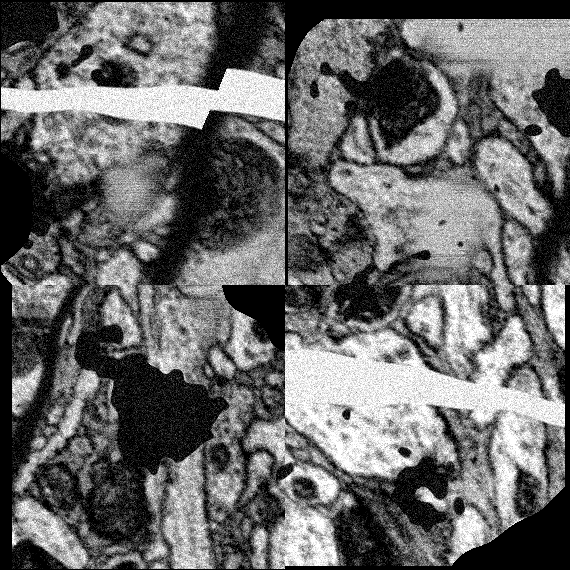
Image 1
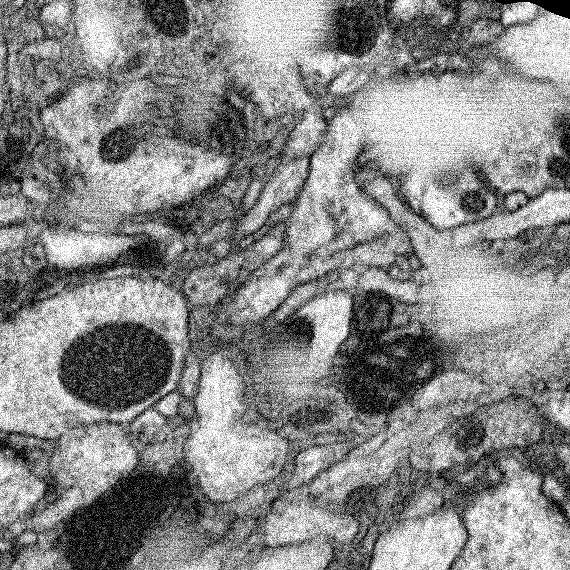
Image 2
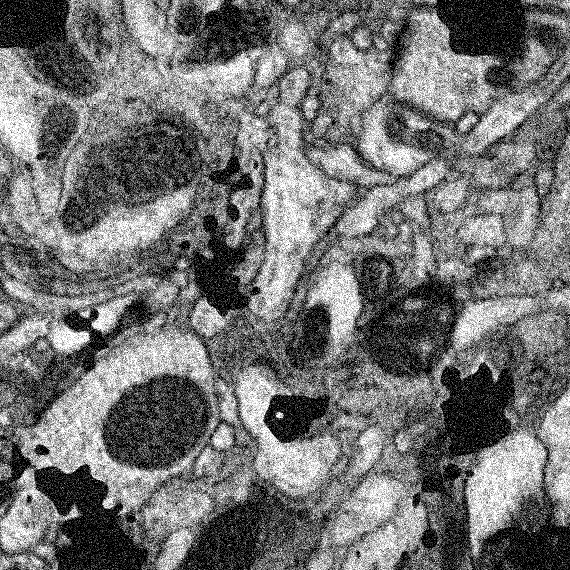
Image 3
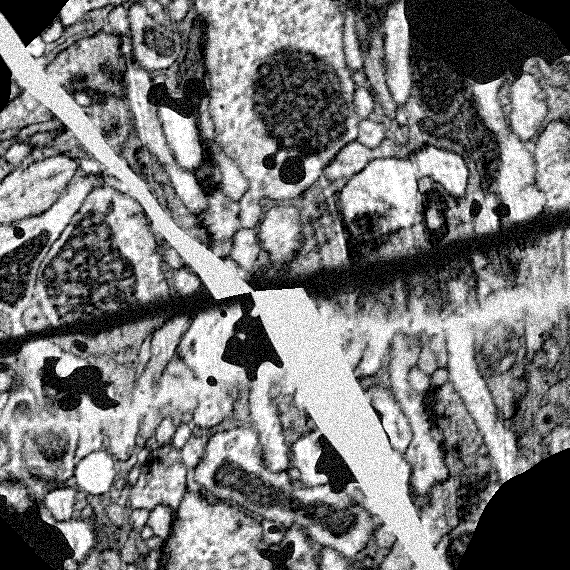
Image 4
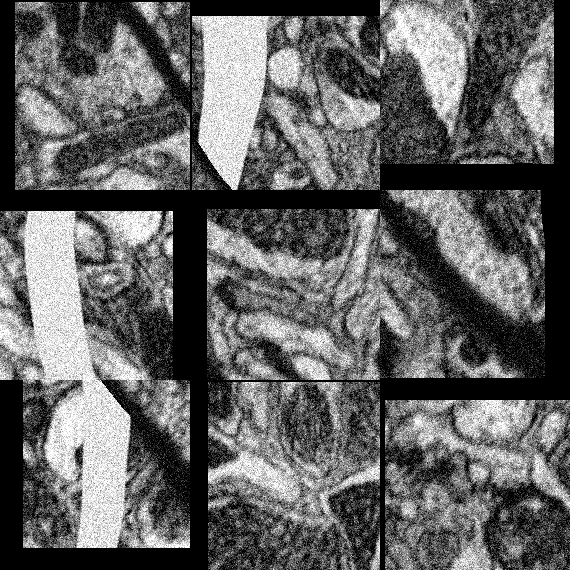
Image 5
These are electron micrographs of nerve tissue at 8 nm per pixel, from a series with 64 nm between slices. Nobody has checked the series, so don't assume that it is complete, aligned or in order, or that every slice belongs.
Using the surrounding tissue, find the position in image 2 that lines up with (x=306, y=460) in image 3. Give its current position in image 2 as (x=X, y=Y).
(x=240, y=455)

